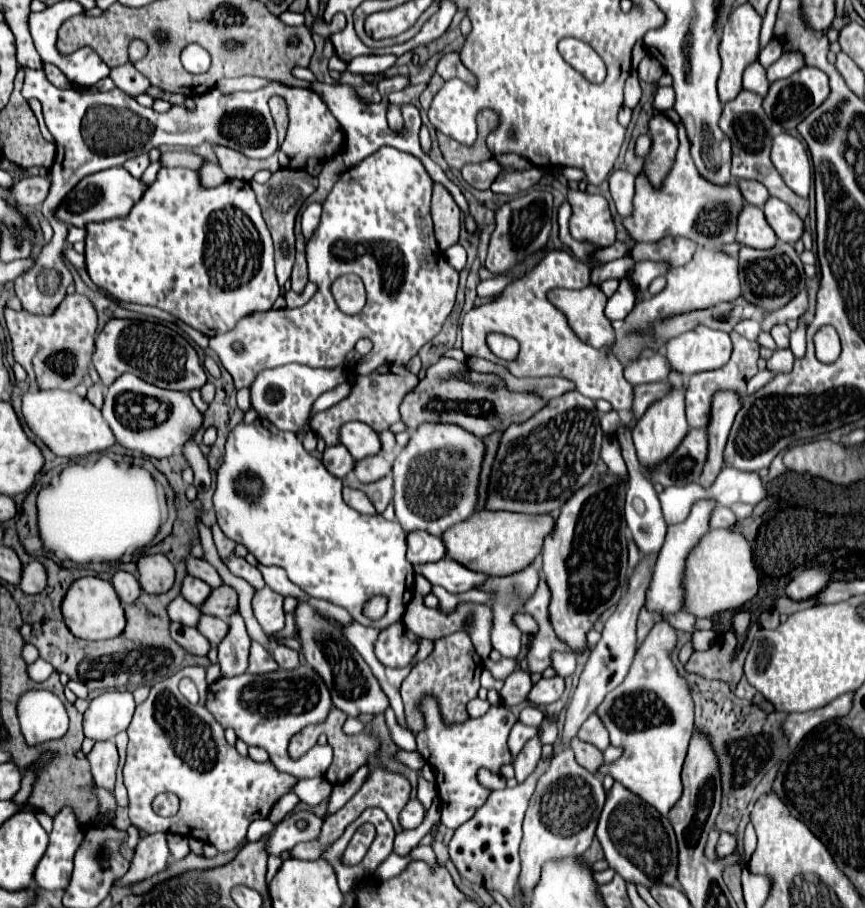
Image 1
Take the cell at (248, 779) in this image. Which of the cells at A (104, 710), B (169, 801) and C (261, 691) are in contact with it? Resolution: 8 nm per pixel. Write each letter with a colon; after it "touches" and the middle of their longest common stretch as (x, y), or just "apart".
A: touches (131, 718)
B: touches (166, 816)
C: touches (212, 714)

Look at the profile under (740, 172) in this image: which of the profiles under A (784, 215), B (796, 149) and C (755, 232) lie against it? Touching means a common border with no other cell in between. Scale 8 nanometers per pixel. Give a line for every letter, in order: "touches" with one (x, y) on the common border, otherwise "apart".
A: touches (789, 205)
B: touches (780, 175)
C: apart

